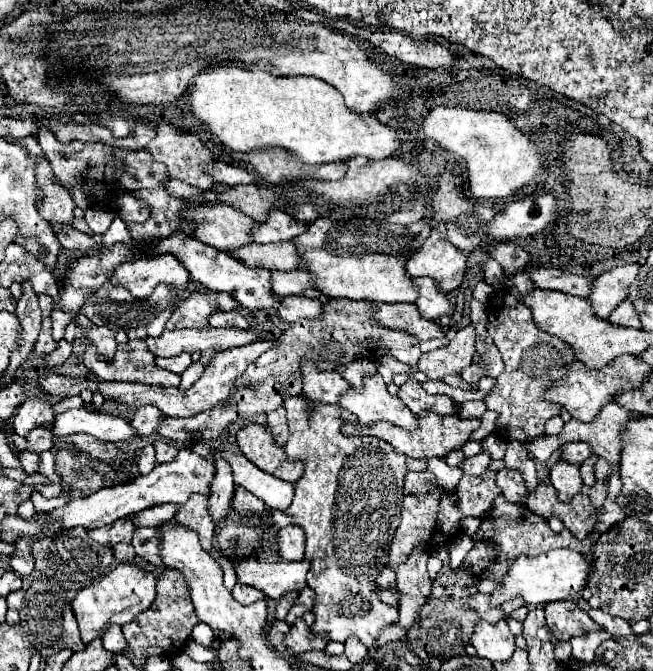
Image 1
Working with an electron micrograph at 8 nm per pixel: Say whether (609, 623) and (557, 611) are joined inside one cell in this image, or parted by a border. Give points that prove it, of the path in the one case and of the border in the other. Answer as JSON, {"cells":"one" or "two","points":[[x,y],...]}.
{"cells":"two","points":[[576,601],[579,608],[586,610],[586,613],[595,622],[598,622],[604,630]]}

